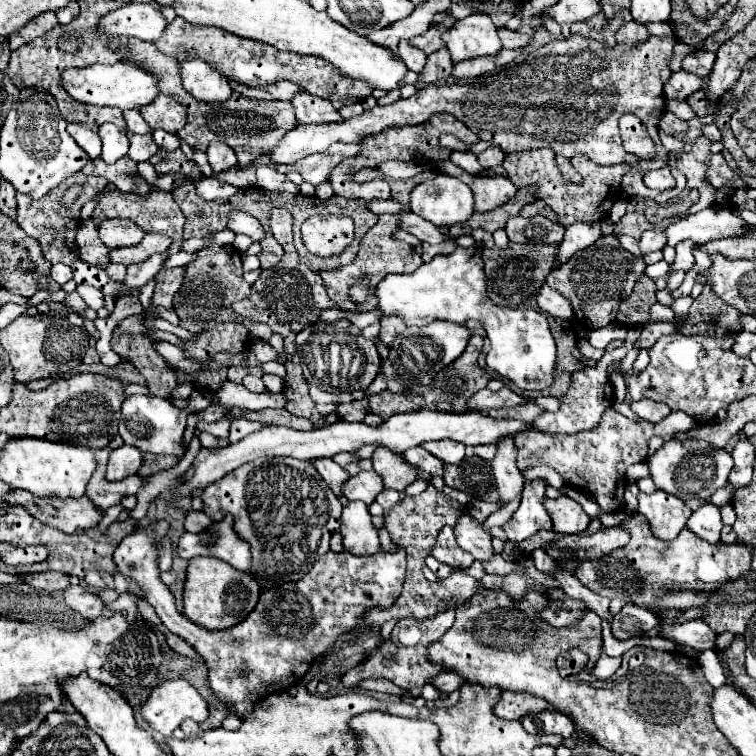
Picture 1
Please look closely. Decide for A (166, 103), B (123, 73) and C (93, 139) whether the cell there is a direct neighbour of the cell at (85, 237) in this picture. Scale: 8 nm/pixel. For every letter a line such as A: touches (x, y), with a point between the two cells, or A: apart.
A: apart
B: apart
C: apart

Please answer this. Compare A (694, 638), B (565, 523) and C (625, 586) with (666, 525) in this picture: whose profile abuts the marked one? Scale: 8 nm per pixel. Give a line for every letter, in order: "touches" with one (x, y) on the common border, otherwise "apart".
A: apart
B: apart
C: touches (652, 531)

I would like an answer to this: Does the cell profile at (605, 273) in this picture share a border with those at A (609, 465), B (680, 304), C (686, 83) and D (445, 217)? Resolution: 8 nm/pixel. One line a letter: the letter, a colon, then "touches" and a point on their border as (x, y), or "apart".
A: apart
B: apart
C: apart
D: apart

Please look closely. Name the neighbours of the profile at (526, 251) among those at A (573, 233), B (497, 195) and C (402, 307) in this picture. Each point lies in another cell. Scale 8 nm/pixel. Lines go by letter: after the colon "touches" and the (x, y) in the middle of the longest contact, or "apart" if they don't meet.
A: touches (554, 257)
B: apart
C: touches (489, 297)

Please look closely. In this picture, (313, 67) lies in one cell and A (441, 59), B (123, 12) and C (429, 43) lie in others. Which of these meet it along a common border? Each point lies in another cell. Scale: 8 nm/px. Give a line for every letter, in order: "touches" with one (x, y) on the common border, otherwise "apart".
A: apart
B: touches (162, 34)
C: apart

